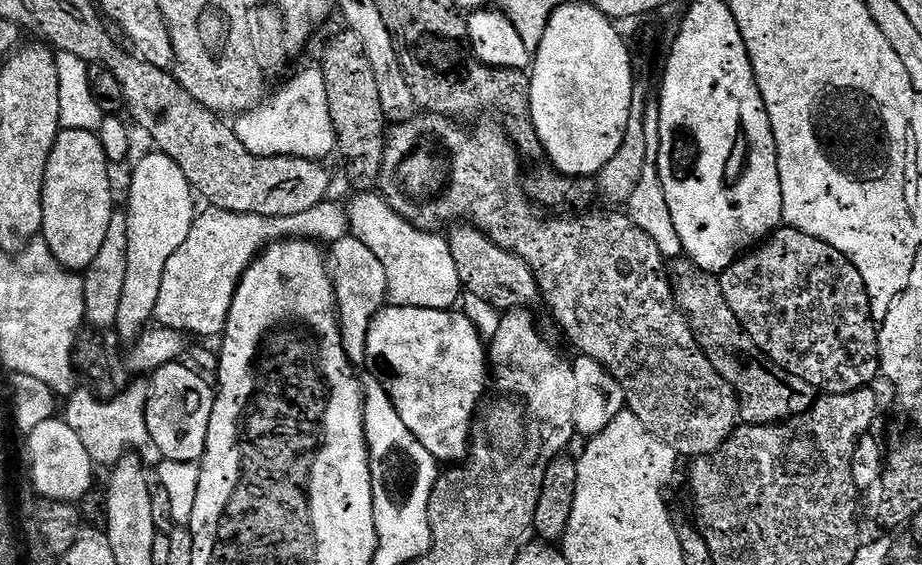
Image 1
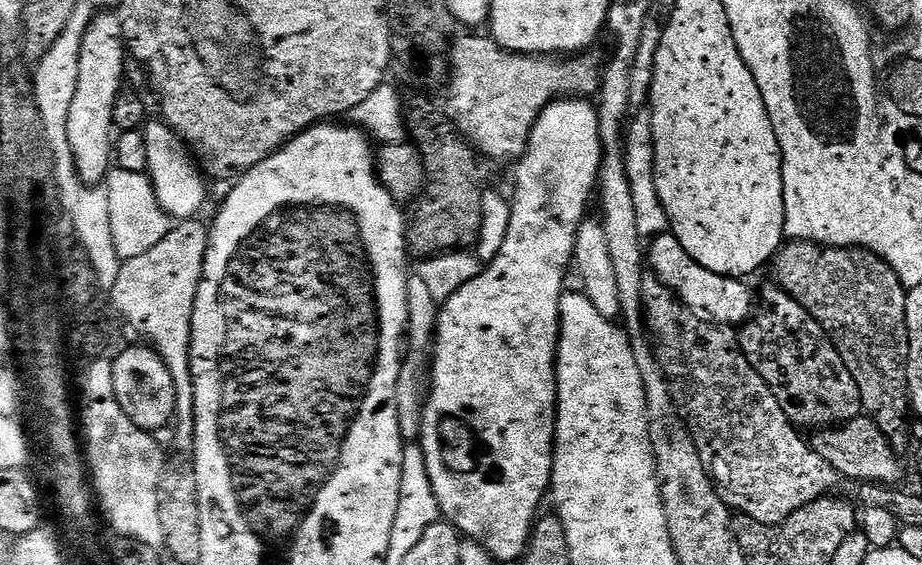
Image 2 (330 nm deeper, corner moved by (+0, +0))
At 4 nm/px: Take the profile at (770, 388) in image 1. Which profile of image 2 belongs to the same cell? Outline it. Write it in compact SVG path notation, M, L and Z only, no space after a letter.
M861 414L854 420L848 420L845 424L825 428L811 437L812 449L834 470L839 472L845 481L875 482L881 486L892 486L897 483L896 475L900 468L896 465L897 449L892 447L890 441L878 430L878 426L867 415Z

